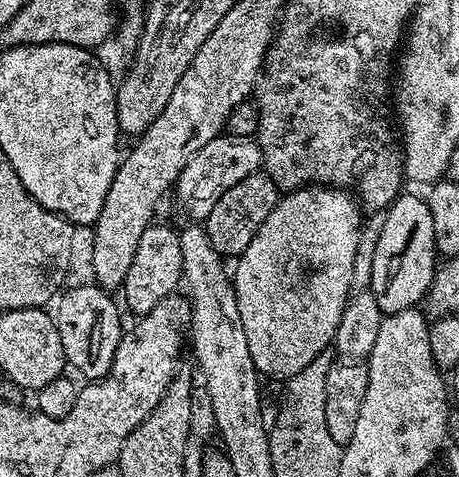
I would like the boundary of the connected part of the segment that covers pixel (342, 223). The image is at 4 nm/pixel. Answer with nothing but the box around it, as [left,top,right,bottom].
[231,184,362,379]

